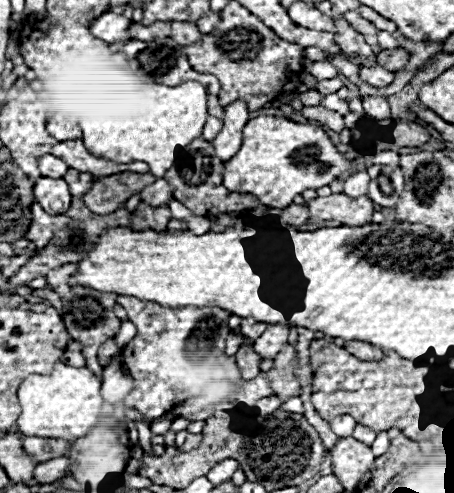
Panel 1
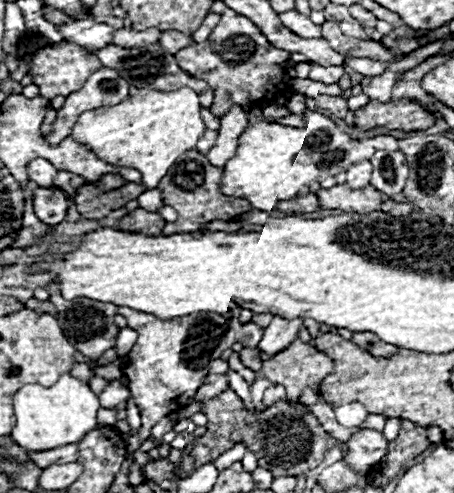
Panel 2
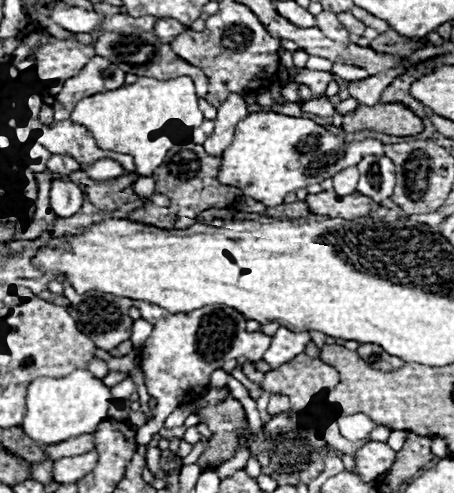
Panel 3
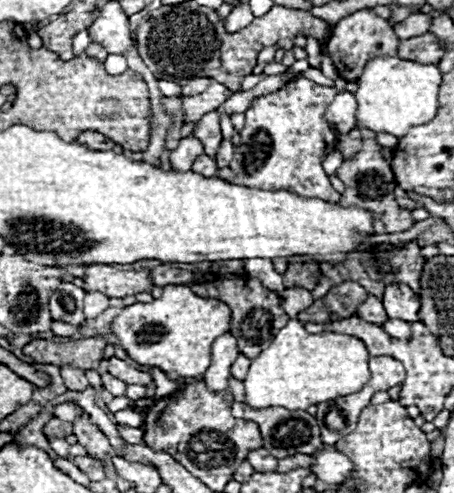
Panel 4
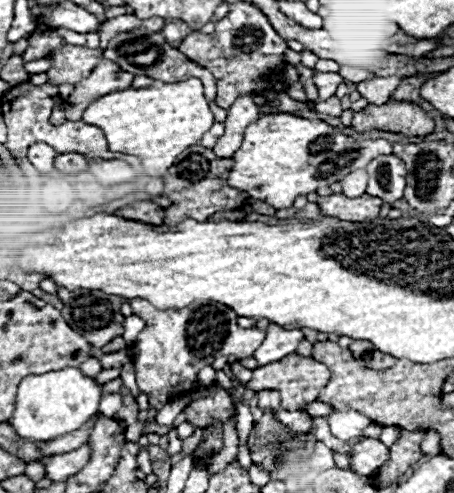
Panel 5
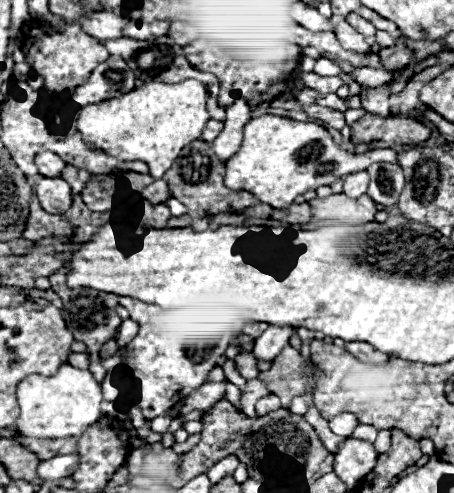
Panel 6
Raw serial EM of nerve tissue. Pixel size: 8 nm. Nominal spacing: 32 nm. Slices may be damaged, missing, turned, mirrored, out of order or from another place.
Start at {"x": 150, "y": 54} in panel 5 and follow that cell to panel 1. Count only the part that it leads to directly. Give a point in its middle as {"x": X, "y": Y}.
{"x": 164, "y": 62}

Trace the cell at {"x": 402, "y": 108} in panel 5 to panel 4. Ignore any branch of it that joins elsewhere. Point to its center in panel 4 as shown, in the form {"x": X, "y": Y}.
{"x": 86, "y": 353}

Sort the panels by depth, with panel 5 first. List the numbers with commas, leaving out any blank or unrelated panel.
5, 3, 2, 6, 1, 4

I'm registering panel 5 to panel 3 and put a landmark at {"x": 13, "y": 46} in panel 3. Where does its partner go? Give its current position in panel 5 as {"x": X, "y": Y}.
{"x": 23, "y": 49}

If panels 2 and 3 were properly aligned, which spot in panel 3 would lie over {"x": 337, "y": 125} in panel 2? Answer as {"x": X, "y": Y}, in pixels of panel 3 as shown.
{"x": 324, "y": 131}

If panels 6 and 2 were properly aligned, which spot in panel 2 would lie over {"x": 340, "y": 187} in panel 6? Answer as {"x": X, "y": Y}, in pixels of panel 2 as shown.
{"x": 344, "y": 178}

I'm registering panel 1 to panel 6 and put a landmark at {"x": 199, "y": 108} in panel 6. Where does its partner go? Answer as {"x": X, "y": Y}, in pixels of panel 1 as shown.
{"x": 199, "y": 108}

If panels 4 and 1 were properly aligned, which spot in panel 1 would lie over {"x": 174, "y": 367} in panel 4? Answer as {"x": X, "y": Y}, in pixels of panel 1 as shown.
{"x": 277, "y": 125}

